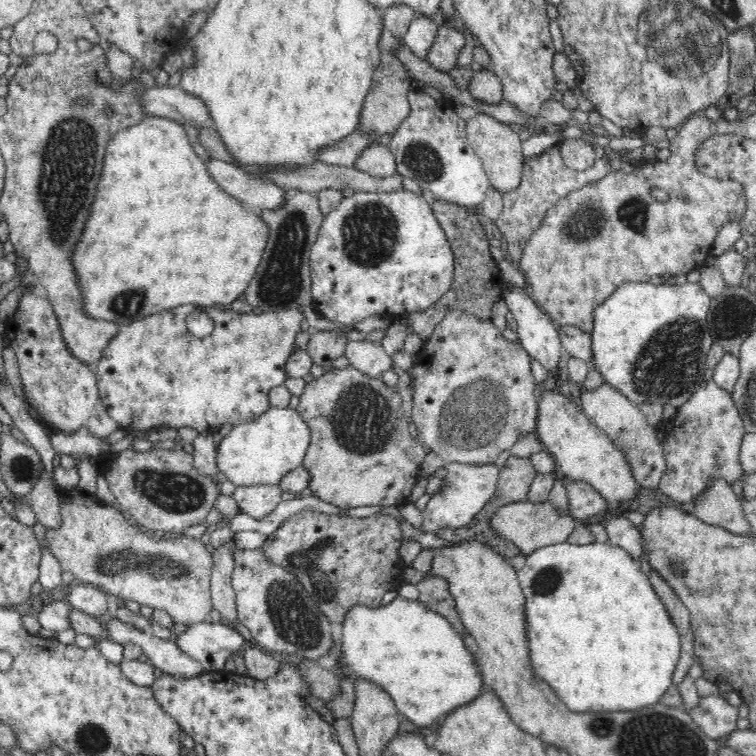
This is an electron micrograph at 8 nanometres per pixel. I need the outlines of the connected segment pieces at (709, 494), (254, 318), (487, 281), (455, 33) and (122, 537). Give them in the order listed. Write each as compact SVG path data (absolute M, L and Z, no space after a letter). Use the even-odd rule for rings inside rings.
M716 477L710 484L708 490L694 503L694 515L706 524L725 528L731 533L752 534L748 520L745 519L742 499L738 498L732 490L732 485L724 477Z
M174 307L123 325L106 345L94 372L100 400L105 404L110 419L116 421L120 428L136 432L162 427L189 427L198 433L214 433L225 423L244 424L246 420L260 416L270 407L268 392L274 386L286 384L288 377L284 366L297 350L295 338L304 319L298 309L239 314L229 307L209 307L205 310L214 322L214 332L204 338L196 338L188 332L186 317L197 307Z
M436 199L431 207L451 244L455 256L455 269L450 290L441 299L438 299L436 304L433 304L434 308L429 308L426 315L415 313L409 318L413 332L416 332L423 340L428 339L435 326L454 310L467 312L478 320L490 319L492 306L502 298L504 284L504 278L501 276L494 258L490 255L489 243L476 214L472 213L469 207L449 203L442 199ZM482 304L492 304L492 306L482 306Z
M460 26L454 29L441 27L435 36L433 45L425 56L425 60L434 68L448 73L450 69L457 66L458 54L460 54L464 44L463 30Z
M83 491L75 492L76 499L73 503L74 505L64 506L60 504L62 513L62 526L60 528L46 528L46 539L48 539L48 547L52 551L52 555L58 559L60 563L60 568L62 572L71 572L74 578L79 580L82 584L90 583L96 585L96 588L102 589L106 594L109 594L112 600L126 598L131 601L136 601L139 606L146 605L151 606L152 609L160 608L162 611L167 612L171 617L173 622L182 622L186 625L193 625L196 623L204 622L204 618L208 616L208 612L213 609L211 603L211 576L213 568L213 552L209 552L206 549L204 543L200 539L198 531L179 534L178 538L173 538L173 535L156 535L156 534L145 534L140 531L130 518L122 513L121 511L116 511L114 507L107 506L96 495L89 496Z

